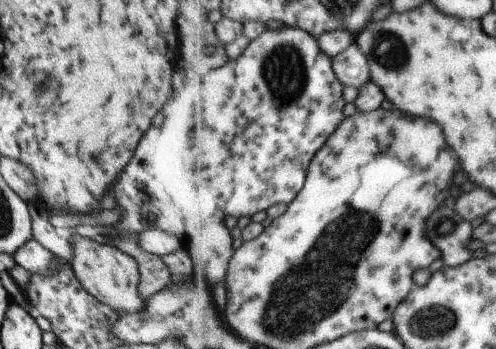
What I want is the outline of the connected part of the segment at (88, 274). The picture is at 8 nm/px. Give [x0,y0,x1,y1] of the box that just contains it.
[70,234,145,313]

